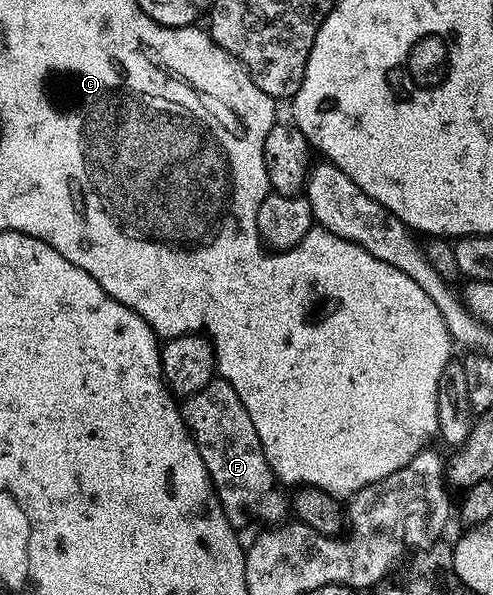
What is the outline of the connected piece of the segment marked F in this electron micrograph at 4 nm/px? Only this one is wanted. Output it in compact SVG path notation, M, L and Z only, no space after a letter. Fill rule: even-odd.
M222 378L210 380L197 394L182 401L183 421L209 470L209 478L215 487L217 498L225 510L225 518L236 530L243 530L250 524L275 526L289 516L289 496L278 492L275 471L261 450L261 438L253 427L253 418L245 410L245 402L237 398L237 390Z

